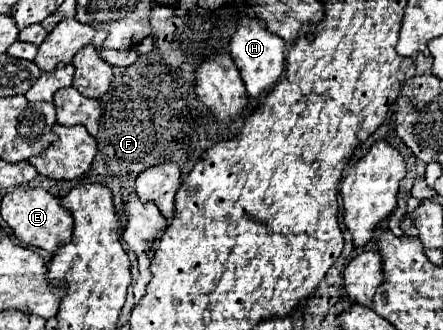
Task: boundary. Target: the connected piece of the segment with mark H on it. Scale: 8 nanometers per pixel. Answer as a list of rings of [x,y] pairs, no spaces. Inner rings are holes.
[[[242,16],[242,20],[238,20],[238,28],[234,32],[234,36],[230,38],[230,56],[234,58],[242,82],[246,86],[246,92],[250,98],[258,98],[262,96],[266,90],[270,90],[278,78],[284,72],[284,40],[276,34],[270,34],[258,18],[250,18],[250,16]]]

